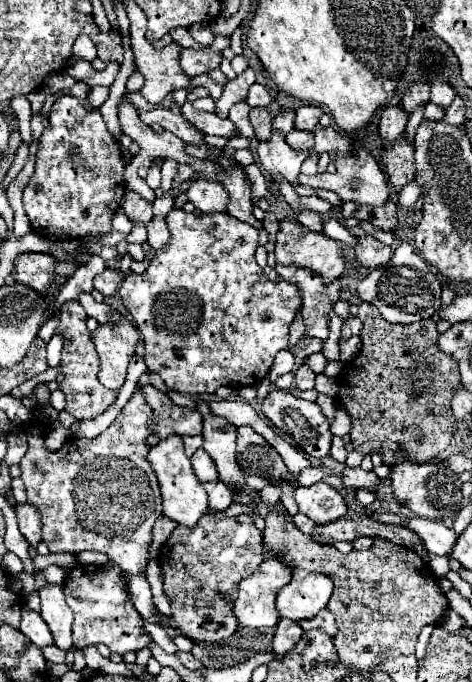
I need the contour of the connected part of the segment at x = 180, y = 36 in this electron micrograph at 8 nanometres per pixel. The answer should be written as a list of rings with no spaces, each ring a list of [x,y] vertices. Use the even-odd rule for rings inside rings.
[[[175,27],[171,29],[171,37],[175,43],[179,43],[181,47],[193,47],[193,49],[205,49],[201,43],[193,41],[193,37],[189,35],[189,31],[185,27]]]

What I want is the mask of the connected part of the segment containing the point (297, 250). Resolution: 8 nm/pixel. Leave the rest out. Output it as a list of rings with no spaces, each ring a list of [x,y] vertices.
[[[289,219],[281,220],[279,233],[277,233],[277,241],[275,241],[275,259],[281,265],[295,265],[299,269],[307,269],[317,273],[319,277],[323,277],[325,283],[335,281],[337,277],[341,277],[341,273],[345,271],[345,257],[341,251],[341,245],[333,239],[329,239],[323,233],[315,233],[309,231],[307,227],[299,225],[299,222],[292,223]]]

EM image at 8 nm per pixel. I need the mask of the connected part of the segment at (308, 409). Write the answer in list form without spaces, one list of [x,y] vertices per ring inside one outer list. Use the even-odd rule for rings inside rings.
[[[275,389],[271,391],[263,405],[261,405],[261,411],[263,415],[273,423],[273,427],[293,445],[293,447],[299,447],[301,451],[305,451],[307,455],[319,459],[319,457],[325,457],[329,455],[329,449],[331,449],[331,431],[329,431],[329,423],[327,419],[323,417],[321,409],[317,403],[309,403],[305,399],[299,399],[295,397],[291,391],[281,391],[281,389]]]

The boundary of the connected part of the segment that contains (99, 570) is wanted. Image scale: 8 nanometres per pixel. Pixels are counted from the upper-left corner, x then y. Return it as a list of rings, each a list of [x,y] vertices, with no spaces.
[[[77,565],[69,571],[65,583],[65,601],[75,613],[73,621],[73,647],[85,649],[87,645],[103,643],[111,649],[111,653],[125,655],[129,651],[139,651],[149,647],[151,637],[143,631],[139,613],[133,603],[127,599],[123,571],[107,565]]]

